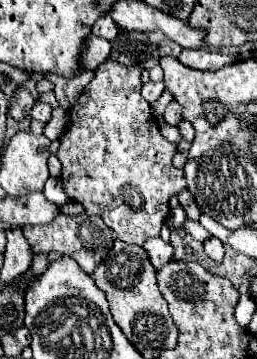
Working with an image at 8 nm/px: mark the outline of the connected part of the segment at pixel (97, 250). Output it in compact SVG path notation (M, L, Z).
M81 212L77 216L57 214L49 224L25 226L23 234L29 240L29 244L35 250L35 254L39 254L39 252L43 252L43 254L55 252L59 256L71 256L73 260L79 262L79 266L87 274L91 274L99 266L99 262L107 256L107 252L113 248L111 230L105 226L105 222L101 220L101 216L89 216L85 212Z

